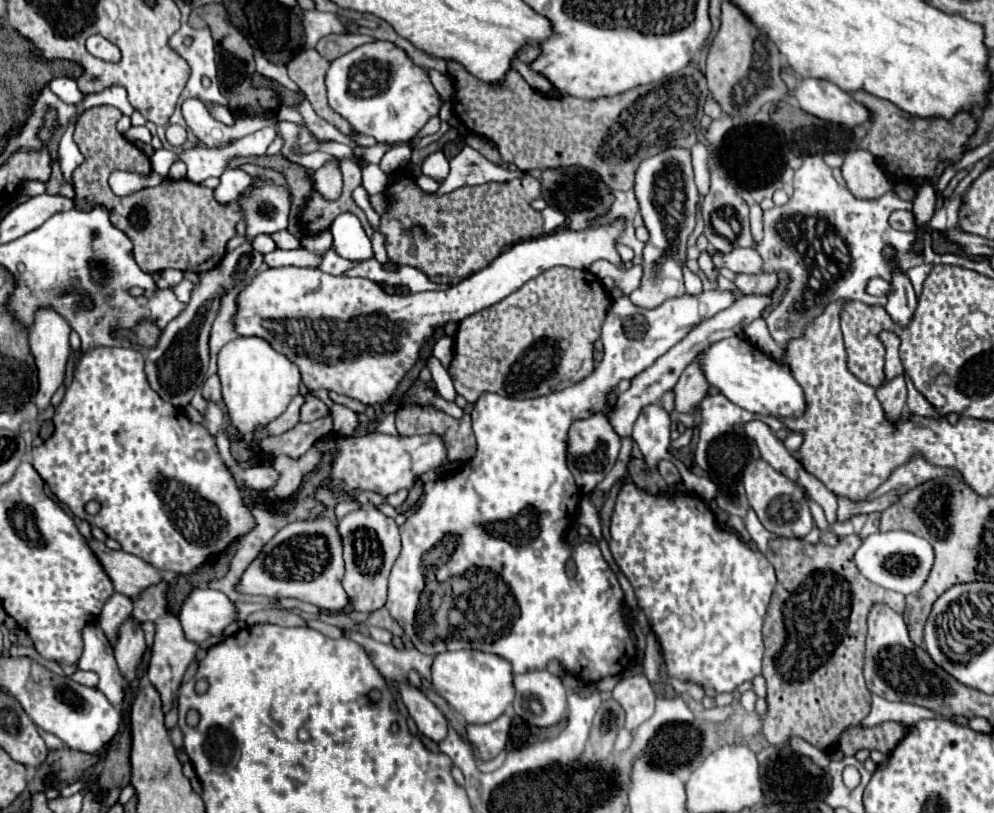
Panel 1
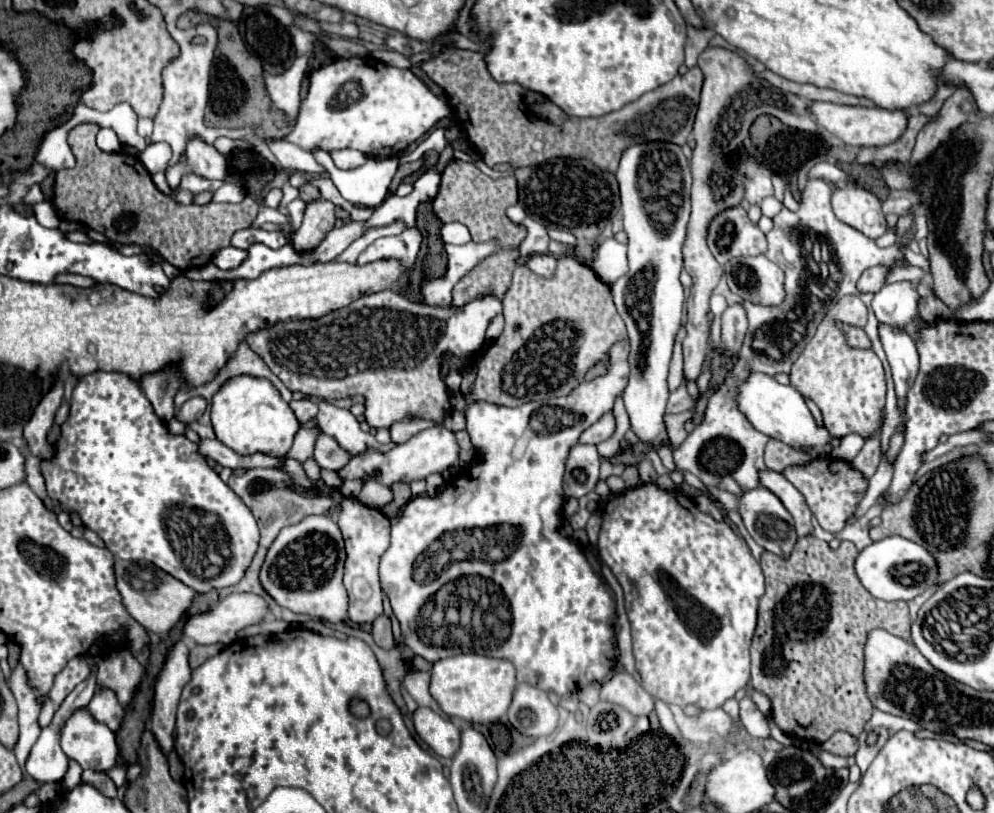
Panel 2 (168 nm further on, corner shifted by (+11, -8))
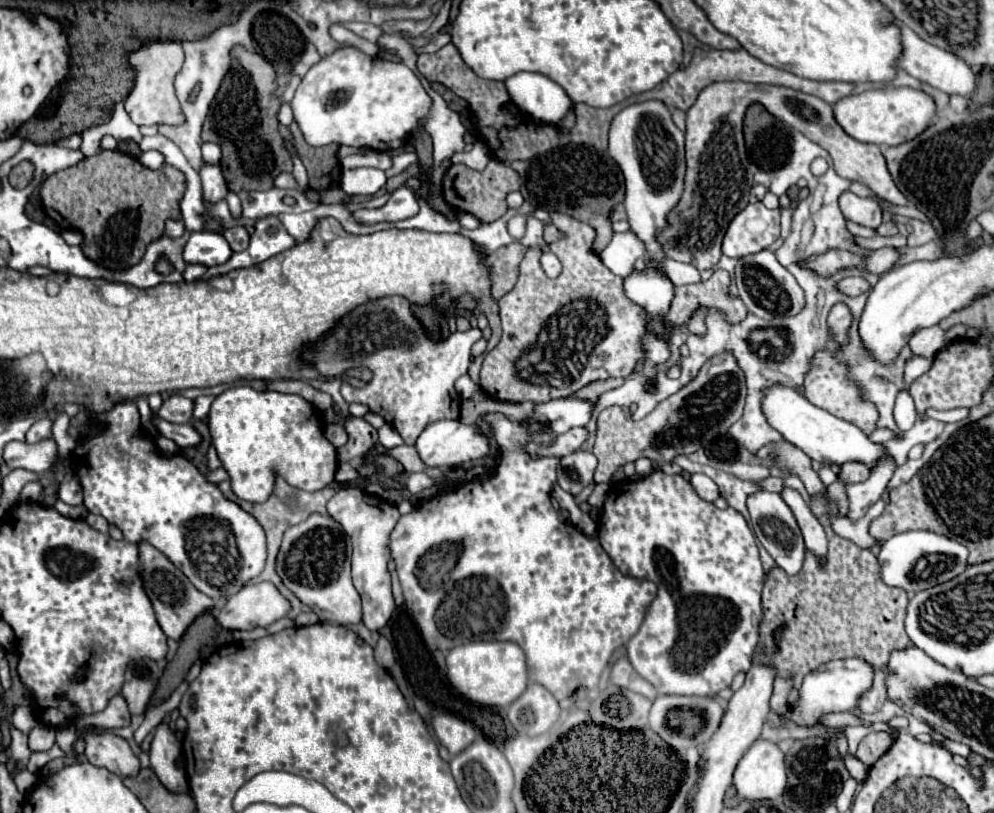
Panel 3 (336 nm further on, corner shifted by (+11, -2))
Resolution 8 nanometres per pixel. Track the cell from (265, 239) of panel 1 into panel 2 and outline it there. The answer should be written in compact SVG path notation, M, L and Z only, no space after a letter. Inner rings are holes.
M223 247L213 255L213 263L219 269L235 269L243 263L243 257L247 257L247 253L243 249L235 249L235 247Z

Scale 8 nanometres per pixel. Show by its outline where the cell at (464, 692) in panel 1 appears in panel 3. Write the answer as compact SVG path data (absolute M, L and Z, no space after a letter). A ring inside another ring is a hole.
M479 641L453 647L447 653L447 679L469 701L487 707L507 707L527 687L525 655L517 643L511 641Z

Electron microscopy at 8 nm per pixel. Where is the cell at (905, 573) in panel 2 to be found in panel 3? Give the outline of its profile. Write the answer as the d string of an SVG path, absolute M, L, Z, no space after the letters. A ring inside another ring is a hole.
M905 531L883 541L877 559L883 583L889 587L905 589L907 593L917 593L963 573L967 567L967 549L953 539L931 531Z

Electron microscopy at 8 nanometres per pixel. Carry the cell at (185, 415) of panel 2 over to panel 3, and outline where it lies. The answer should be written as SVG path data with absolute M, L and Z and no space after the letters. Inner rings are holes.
M171 395L159 409L159 417L171 423L191 423L195 403L183 395Z

